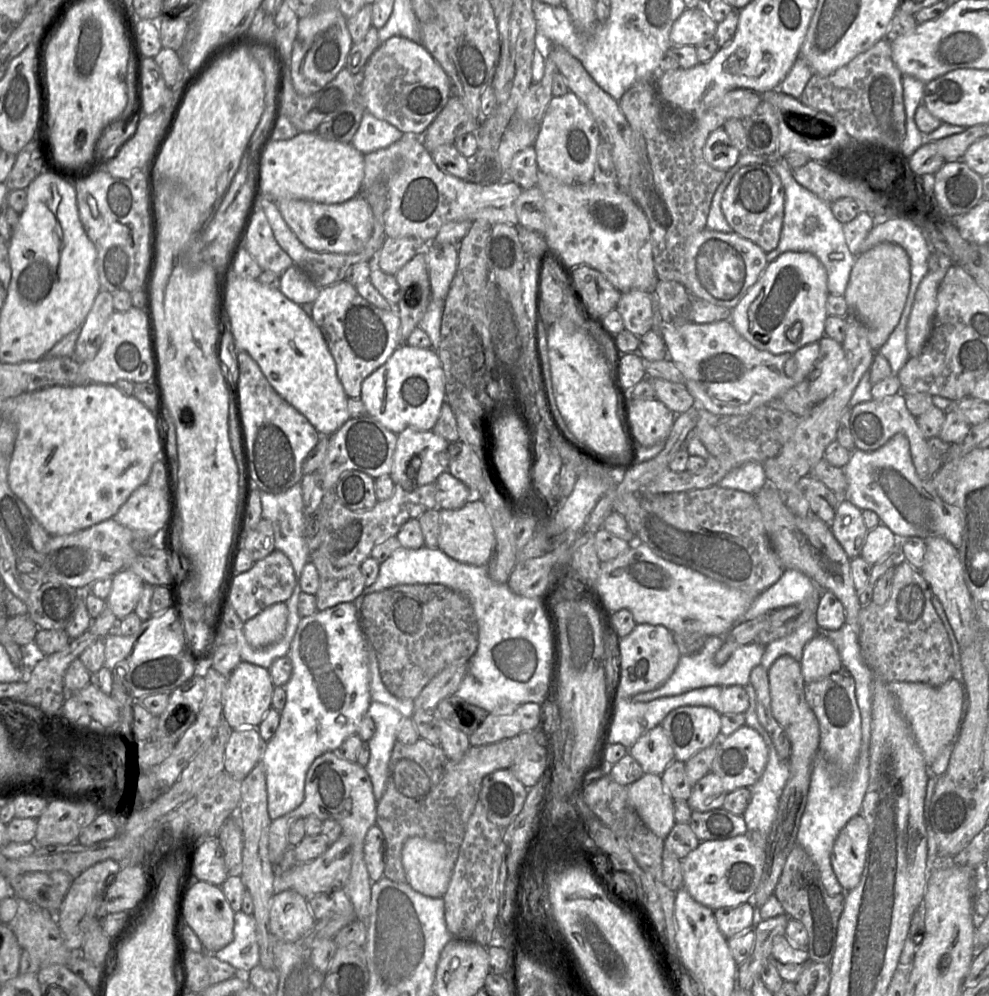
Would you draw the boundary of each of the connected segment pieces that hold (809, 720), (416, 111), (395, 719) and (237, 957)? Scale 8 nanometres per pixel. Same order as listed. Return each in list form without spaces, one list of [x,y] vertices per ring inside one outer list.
[[[789,655],[779,657],[768,669],[771,708],[774,717],[786,731],[791,742],[788,760],[790,777],[778,803],[778,812],[767,839],[767,853],[761,882],[751,902],[758,910],[774,894],[786,859],[797,843],[797,834],[804,813],[811,776],[819,749],[820,729],[818,719],[805,698],[805,680],[801,664]]]
[[[394,36],[381,43],[363,67],[358,78],[358,95],[367,112],[384,120],[404,135],[422,136],[453,94],[449,76],[421,43]]]
[[[376,701],[371,702],[366,715],[373,719],[376,726],[375,734],[368,741],[370,759],[365,770],[371,779],[378,804],[385,791],[388,763],[404,717],[395,708]]]
[[[242,911],[235,913],[233,935],[233,941],[214,955],[233,966],[238,974],[247,975],[260,964],[254,916]]]

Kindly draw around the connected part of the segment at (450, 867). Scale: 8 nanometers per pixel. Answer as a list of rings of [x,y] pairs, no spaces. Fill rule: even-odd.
[[[420,837],[408,838],[402,847],[402,864],[408,884],[431,898],[443,898],[456,863],[454,846]]]

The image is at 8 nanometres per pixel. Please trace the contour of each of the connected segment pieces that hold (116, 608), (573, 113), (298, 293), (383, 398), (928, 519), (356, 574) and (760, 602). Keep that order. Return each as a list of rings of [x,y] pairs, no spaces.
[[[122,569],[112,576],[112,587],[106,606],[118,620],[134,612],[145,583],[130,569]]]
[[[572,93],[552,97],[545,109],[533,145],[538,170],[574,185],[593,181],[596,151],[600,142],[597,124],[587,107]]]
[[[297,264],[292,265],[280,275],[279,290],[289,300],[300,306],[313,303],[320,289]]]
[[[406,343],[399,345],[383,365],[363,380],[359,399],[368,416],[395,434],[405,428],[432,430],[445,401],[445,376],[437,352]]]
[[[895,434],[885,445],[874,451],[854,449],[843,470],[847,479],[847,489],[843,499],[847,499],[860,510],[874,511],[881,523],[887,526],[898,539],[919,537],[925,540],[930,537],[942,537],[957,549],[961,546],[964,529],[962,511],[944,502],[937,495],[932,479],[924,481],[919,478],[911,459],[909,441],[904,434]]]
[[[319,550],[310,553],[310,561],[315,565],[320,577],[320,586],[315,594],[318,611],[343,602],[353,602],[366,587],[360,566],[337,568]]]
[[[785,569],[781,578],[756,597],[740,622],[752,620],[779,608],[796,605],[810,595],[817,584],[806,574]]]

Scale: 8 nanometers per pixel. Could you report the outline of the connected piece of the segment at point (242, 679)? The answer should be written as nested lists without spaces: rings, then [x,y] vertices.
[[[241,661],[227,677],[222,691],[222,717],[231,729],[257,728],[269,711],[274,685],[269,669]]]

